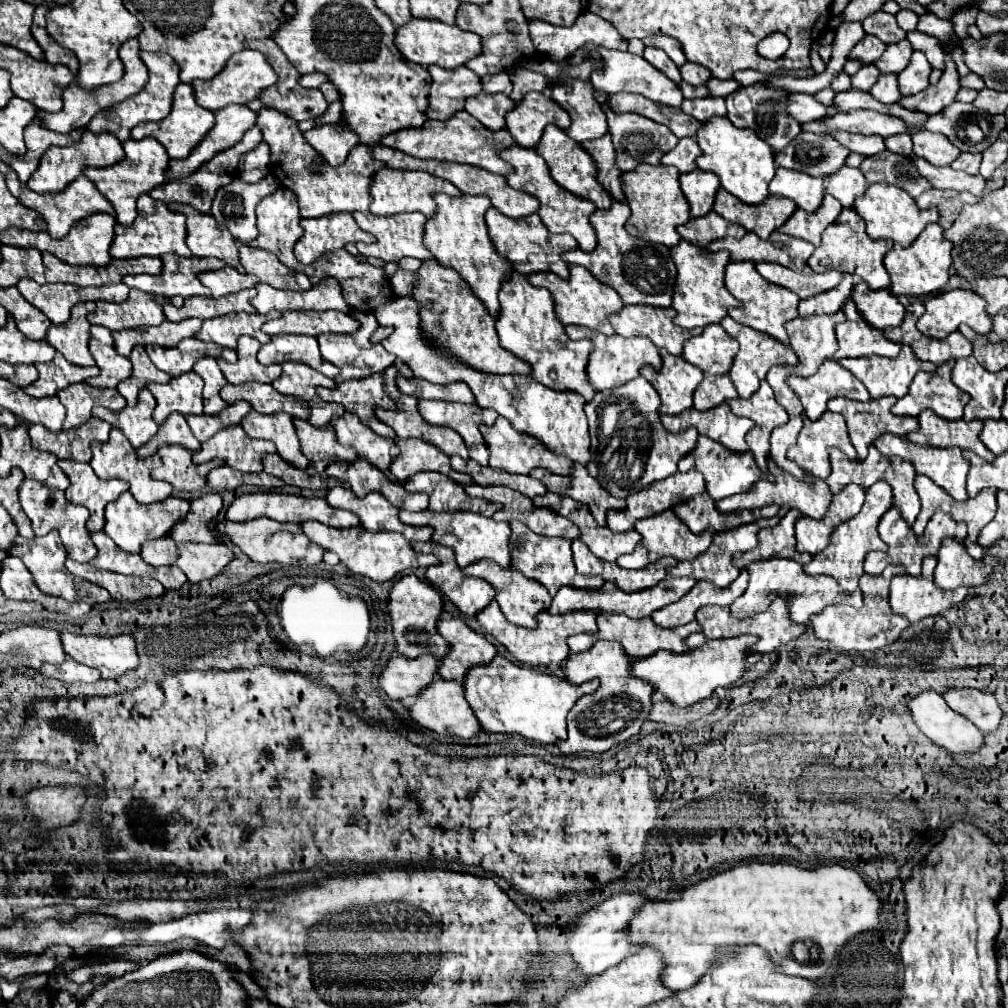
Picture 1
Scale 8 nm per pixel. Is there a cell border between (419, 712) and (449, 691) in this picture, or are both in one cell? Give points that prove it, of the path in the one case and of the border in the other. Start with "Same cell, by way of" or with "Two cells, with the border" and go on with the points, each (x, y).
Same cell, by way of (434, 700)

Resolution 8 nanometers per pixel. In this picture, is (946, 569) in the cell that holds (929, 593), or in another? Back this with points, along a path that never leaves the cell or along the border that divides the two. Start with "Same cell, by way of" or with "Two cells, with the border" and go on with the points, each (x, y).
Two cells, with the border (937, 555), (938, 564), (934, 571), (936, 585), (943, 590), (954, 590), (960, 587), (965, 587), (969, 590)

